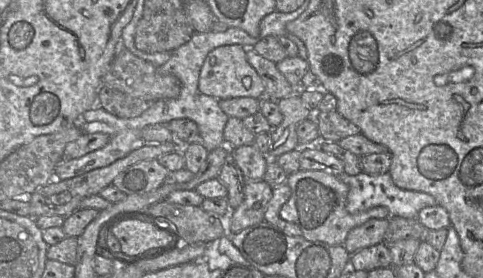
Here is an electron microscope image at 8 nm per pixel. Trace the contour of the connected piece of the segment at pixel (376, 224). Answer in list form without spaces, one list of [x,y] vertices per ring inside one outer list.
[[[373,218],[352,229],[344,242],[344,248],[352,255],[355,252],[384,242],[389,218]]]

